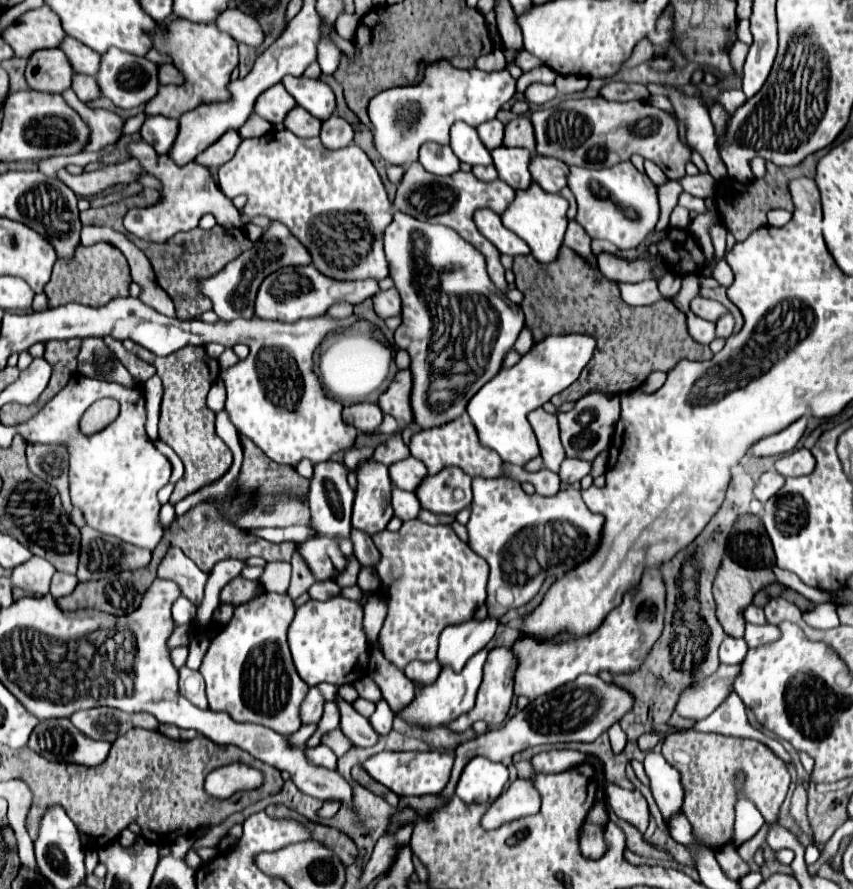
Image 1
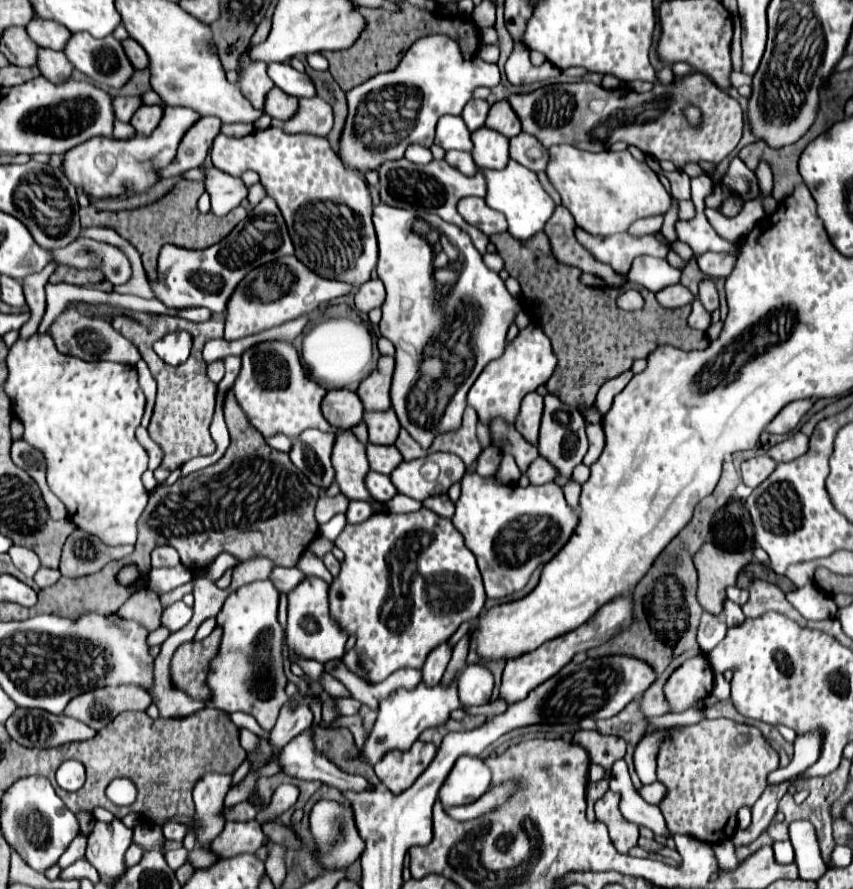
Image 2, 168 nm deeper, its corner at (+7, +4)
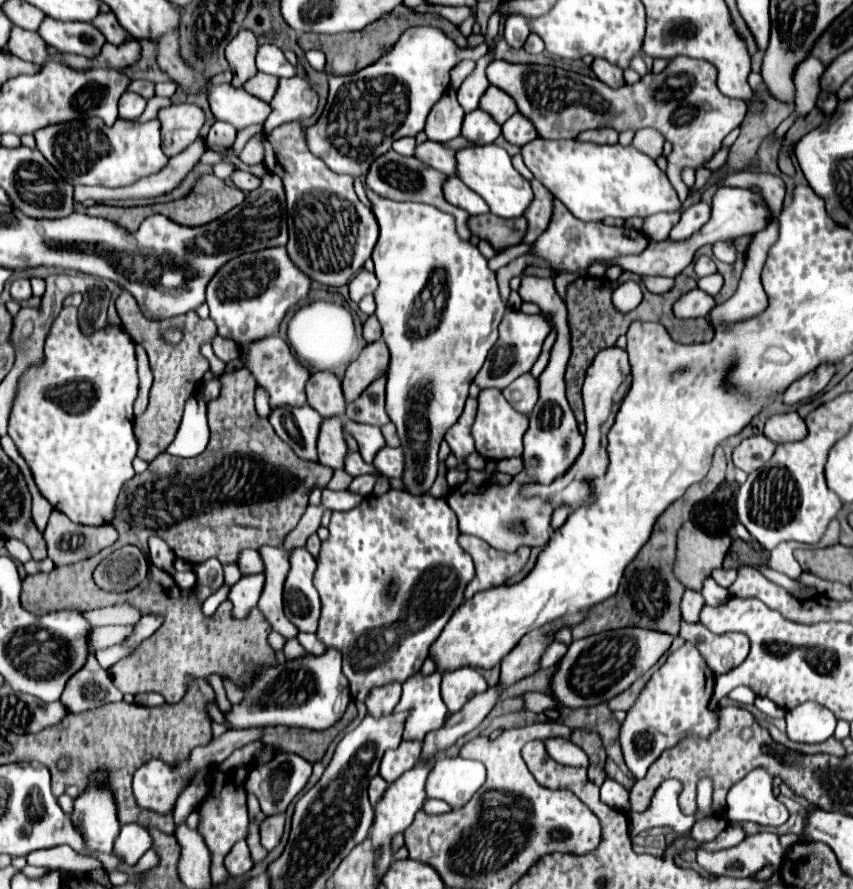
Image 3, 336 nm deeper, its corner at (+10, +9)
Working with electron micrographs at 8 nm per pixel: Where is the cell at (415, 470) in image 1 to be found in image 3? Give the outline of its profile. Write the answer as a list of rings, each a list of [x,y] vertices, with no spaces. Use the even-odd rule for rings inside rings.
[[[348,420],[344,424],[344,428],[346,428],[346,432],[350,432],[356,438],[358,448],[360,448],[360,454],[366,460],[366,464],[372,464],[374,458],[376,458],[376,454],[382,448],[386,448],[386,440],[384,440],[382,432],[378,428],[374,428],[374,426],[354,424],[354,422]]]

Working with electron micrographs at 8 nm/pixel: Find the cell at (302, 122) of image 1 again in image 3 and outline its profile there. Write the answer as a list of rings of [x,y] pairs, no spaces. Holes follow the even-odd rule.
[[[258,72],[258,76],[254,76],[254,80],[246,82],[246,92],[250,92],[252,96],[256,96],[264,102],[270,102],[274,98],[276,90],[278,90],[278,78],[270,76],[270,74]]]

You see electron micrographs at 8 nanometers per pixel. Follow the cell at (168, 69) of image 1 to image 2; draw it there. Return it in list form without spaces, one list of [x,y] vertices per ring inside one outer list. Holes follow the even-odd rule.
[[[129,37],[129,39],[123,39],[121,45],[123,45],[125,55],[129,57],[129,61],[133,61],[133,67],[147,67],[149,59],[147,59],[143,47],[141,47],[137,41],[133,41],[133,39]]]

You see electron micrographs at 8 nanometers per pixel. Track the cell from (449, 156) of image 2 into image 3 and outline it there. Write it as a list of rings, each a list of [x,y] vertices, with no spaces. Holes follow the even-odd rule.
[[[426,140],[416,148],[416,158],[420,158],[422,162],[428,162],[432,168],[440,172],[446,172],[448,176],[456,174],[456,150],[440,142]]]

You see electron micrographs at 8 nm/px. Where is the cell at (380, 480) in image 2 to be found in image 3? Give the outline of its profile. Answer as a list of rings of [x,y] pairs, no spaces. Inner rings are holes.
[[[350,452],[346,456],[346,472],[356,478],[356,476],[364,476],[364,474],[376,474],[378,470],[372,464],[366,464],[362,460],[362,456],[358,456],[358,452]]]

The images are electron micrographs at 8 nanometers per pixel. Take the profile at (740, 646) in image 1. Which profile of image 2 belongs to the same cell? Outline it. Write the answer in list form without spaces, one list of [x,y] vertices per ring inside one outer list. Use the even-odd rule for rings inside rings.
[[[703,611],[701,625],[699,625],[699,631],[697,631],[697,643],[699,643],[699,647],[705,653],[709,653],[725,637],[725,633],[727,633],[725,619]]]

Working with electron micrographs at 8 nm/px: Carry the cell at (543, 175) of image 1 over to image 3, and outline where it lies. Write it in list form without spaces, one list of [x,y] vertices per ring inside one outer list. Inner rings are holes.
[[[514,114],[514,116],[512,116],[510,120],[506,120],[506,124],[502,126],[502,136],[504,136],[510,144],[522,148],[524,144],[528,144],[528,142],[532,142],[534,138],[538,138],[538,132],[536,132],[536,128],[530,124],[530,120],[526,120],[522,114]]]

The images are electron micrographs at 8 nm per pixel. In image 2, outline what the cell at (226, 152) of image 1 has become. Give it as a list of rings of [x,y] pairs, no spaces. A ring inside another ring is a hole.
[[[199,117],[197,125],[189,127],[189,133],[185,133],[185,139],[181,139],[181,145],[177,147],[177,157],[165,169],[161,169],[161,177],[183,175],[193,167],[201,167],[213,139],[219,133],[219,127],[221,121],[217,117]]]

